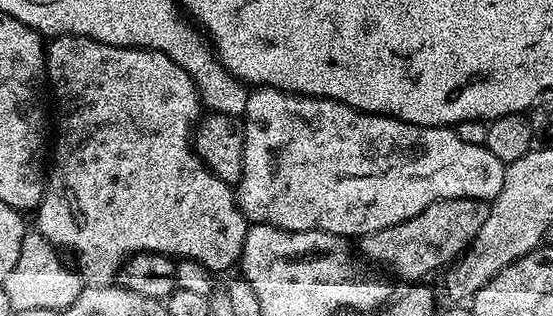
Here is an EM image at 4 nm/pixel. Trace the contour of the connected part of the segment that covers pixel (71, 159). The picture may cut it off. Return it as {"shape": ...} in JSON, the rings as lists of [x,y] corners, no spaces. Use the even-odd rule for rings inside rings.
{"shape":[[[59,34],[51,37],[46,46],[44,78],[48,86],[50,82],[50,90],[54,93],[54,102],[58,105],[58,119],[52,122],[54,155],[51,158],[49,155],[48,158],[48,173],[45,175],[46,190],[36,208],[36,215],[38,214],[36,229],[39,234],[48,239],[51,246],[55,248],[63,246],[78,257],[76,269],[86,286],[111,285],[122,264],[134,254],[161,254],[173,256],[178,260],[190,259],[206,266],[210,272],[226,270],[233,262],[235,265],[239,261],[242,245],[246,239],[248,220],[238,208],[235,191],[217,178],[213,169],[198,157],[192,145],[192,131],[204,107],[202,99],[198,97],[197,86],[188,76],[188,72],[184,72],[184,68],[180,68],[168,56],[155,50],[145,50],[139,46],[113,46],[75,34]]]}

